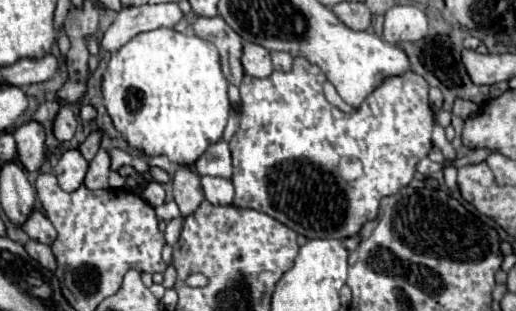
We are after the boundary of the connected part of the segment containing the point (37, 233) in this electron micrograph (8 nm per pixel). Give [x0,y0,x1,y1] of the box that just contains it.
[23,211,57,245]

